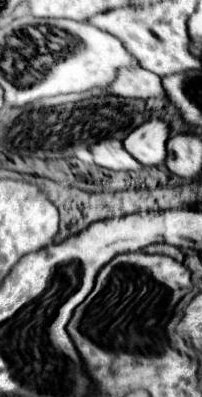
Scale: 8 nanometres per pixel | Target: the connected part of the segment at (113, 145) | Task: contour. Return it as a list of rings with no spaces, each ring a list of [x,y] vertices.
[[[105,139],[101,143],[95,143],[91,147],[91,153],[99,167],[105,167],[111,171],[141,171],[143,169],[143,165],[135,161],[123,149],[123,143],[117,139]]]

